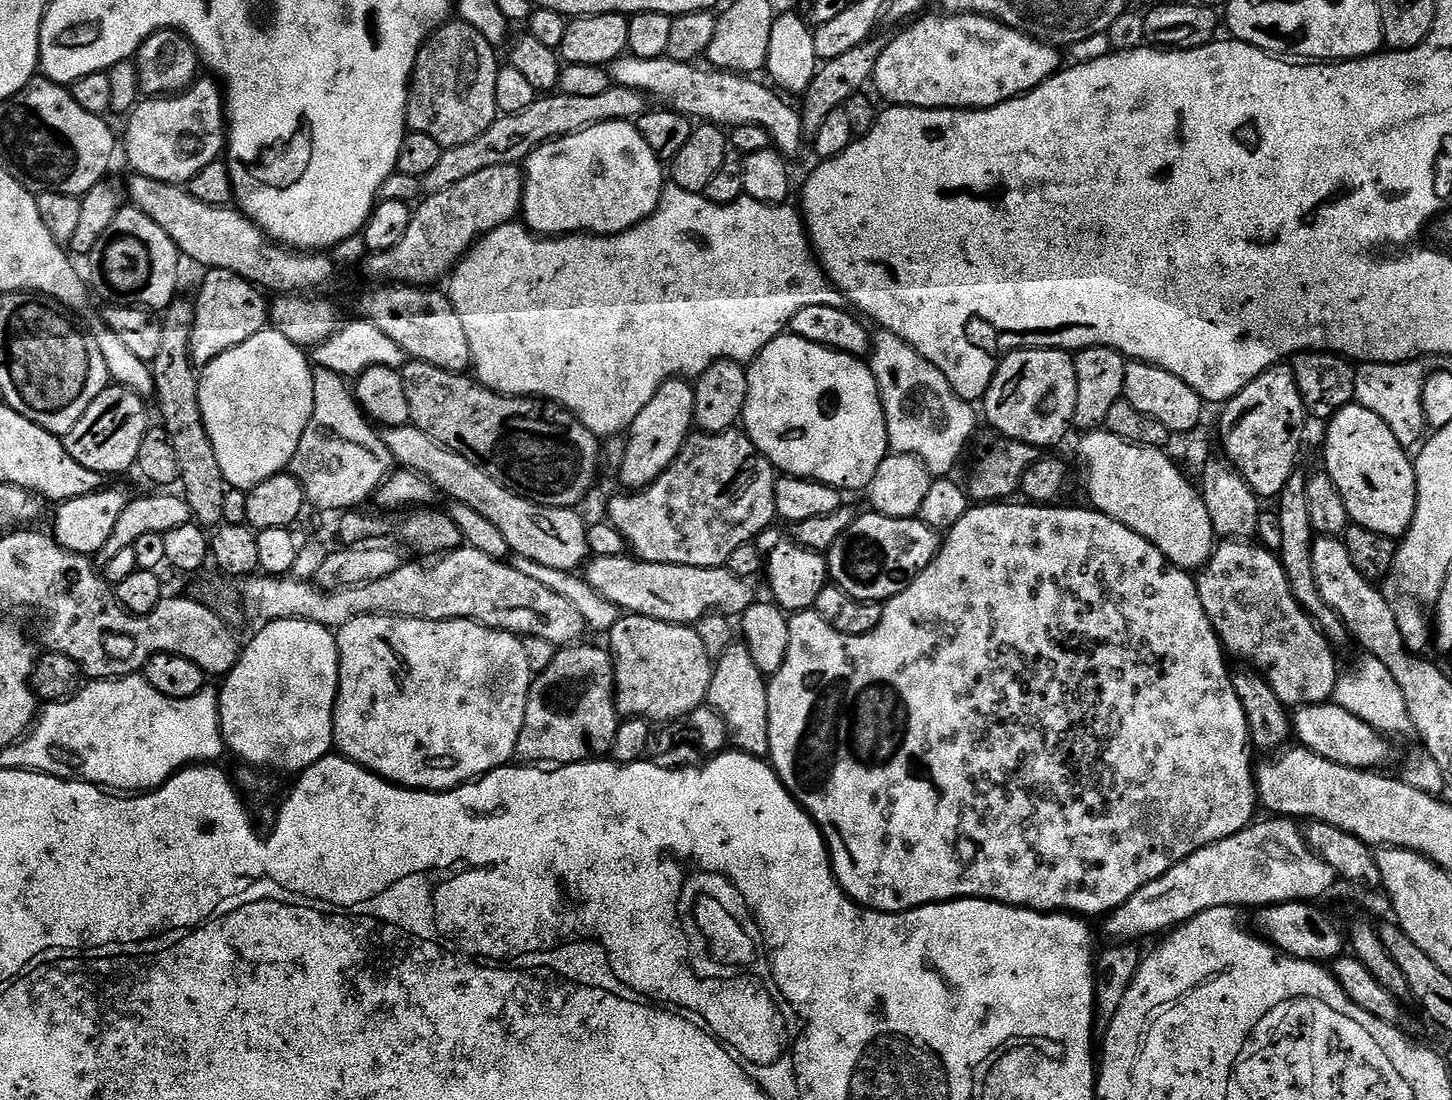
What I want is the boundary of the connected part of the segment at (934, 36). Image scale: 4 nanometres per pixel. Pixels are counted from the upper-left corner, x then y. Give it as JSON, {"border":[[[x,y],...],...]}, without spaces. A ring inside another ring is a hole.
{"border":[[[924,14],[915,22],[909,23],[905,32],[900,32],[891,41],[885,43],[882,54],[876,63],[876,75],[874,77],[874,88],[881,92],[888,99],[887,103],[892,106],[901,108],[993,108],[1007,100],[1013,100],[1015,96],[1025,96],[1026,93],[1032,92],[1039,84],[1046,82],[1051,76],[1061,71],[1060,56],[1053,45],[1037,40],[1035,36],[1029,36],[1027,32],[1019,28],[1011,28],[1001,22],[1001,20],[993,20],[990,16],[978,16],[969,14],[967,16],[954,16],[951,14],[939,14],[940,16],[932,16],[933,14]]]}

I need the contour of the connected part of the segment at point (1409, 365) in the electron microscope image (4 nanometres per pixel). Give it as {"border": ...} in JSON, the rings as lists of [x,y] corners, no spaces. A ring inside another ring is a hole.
{"border":[[[1420,360],[1394,364],[1365,361],[1356,368],[1355,401],[1378,414],[1393,431],[1399,444],[1405,448],[1411,448],[1412,445],[1415,447],[1423,439],[1427,429],[1421,400],[1428,370],[1423,364],[1425,363]]]}

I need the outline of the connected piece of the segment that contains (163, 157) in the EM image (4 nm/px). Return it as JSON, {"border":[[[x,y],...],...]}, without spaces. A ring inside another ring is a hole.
{"border":[[[197,79],[192,87],[174,96],[141,99],[132,109],[124,136],[122,132],[122,152],[128,155],[128,164],[135,175],[184,186],[202,166],[221,159],[226,148],[226,96],[215,79],[207,79]]]}

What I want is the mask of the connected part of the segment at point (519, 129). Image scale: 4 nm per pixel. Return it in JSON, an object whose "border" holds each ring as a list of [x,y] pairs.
{"border":[[[621,84],[607,88],[602,94],[587,97],[561,91],[541,95],[518,114],[497,115],[492,125],[482,134],[478,134],[474,142],[443,149],[438,158],[438,166],[434,166],[434,170],[430,170],[430,174],[423,177],[423,191],[428,194],[441,192],[454,186],[454,182],[462,182],[462,178],[470,178],[470,174],[478,174],[478,170],[486,166],[519,165],[527,161],[528,155],[544,145],[547,140],[557,140],[595,124],[611,120],[639,121],[646,111],[644,103],[644,93]]]}

